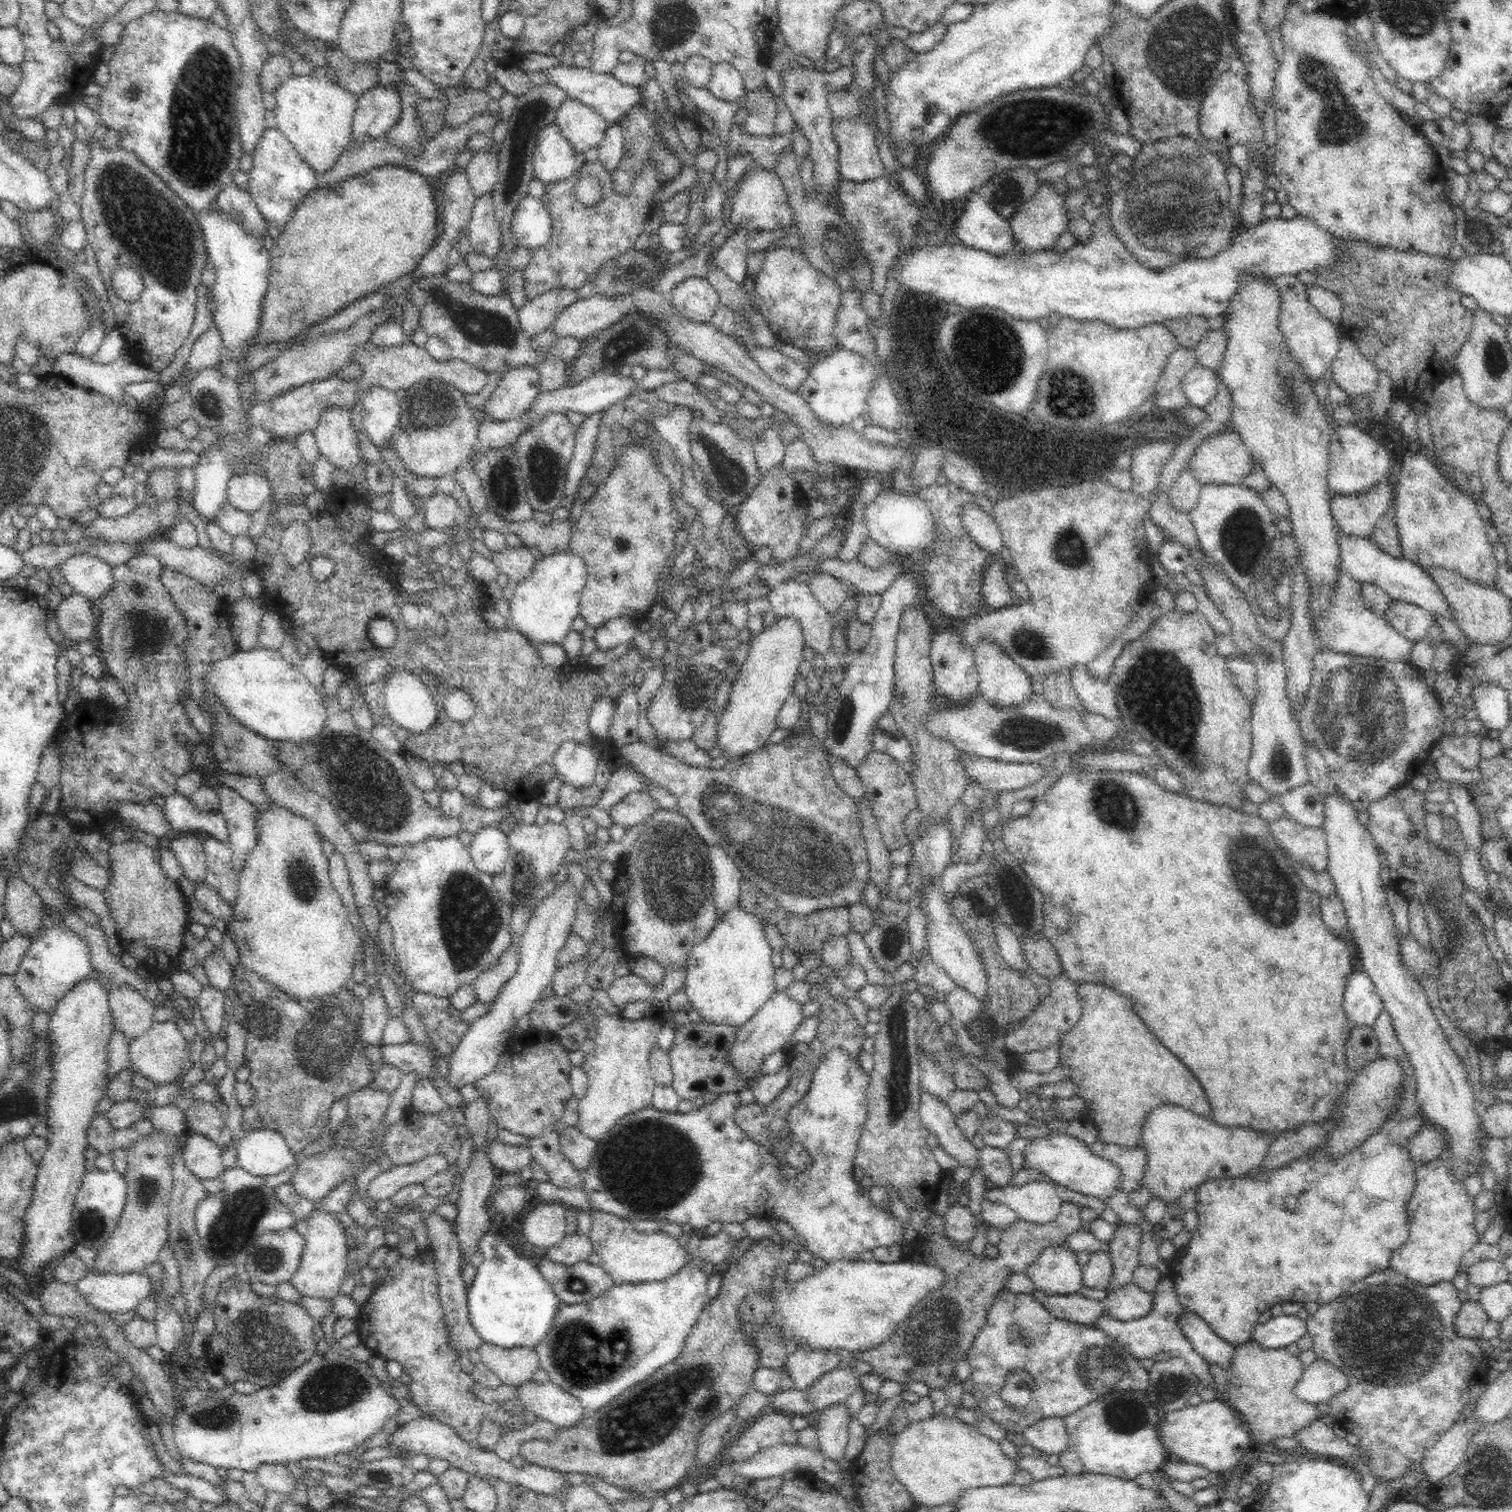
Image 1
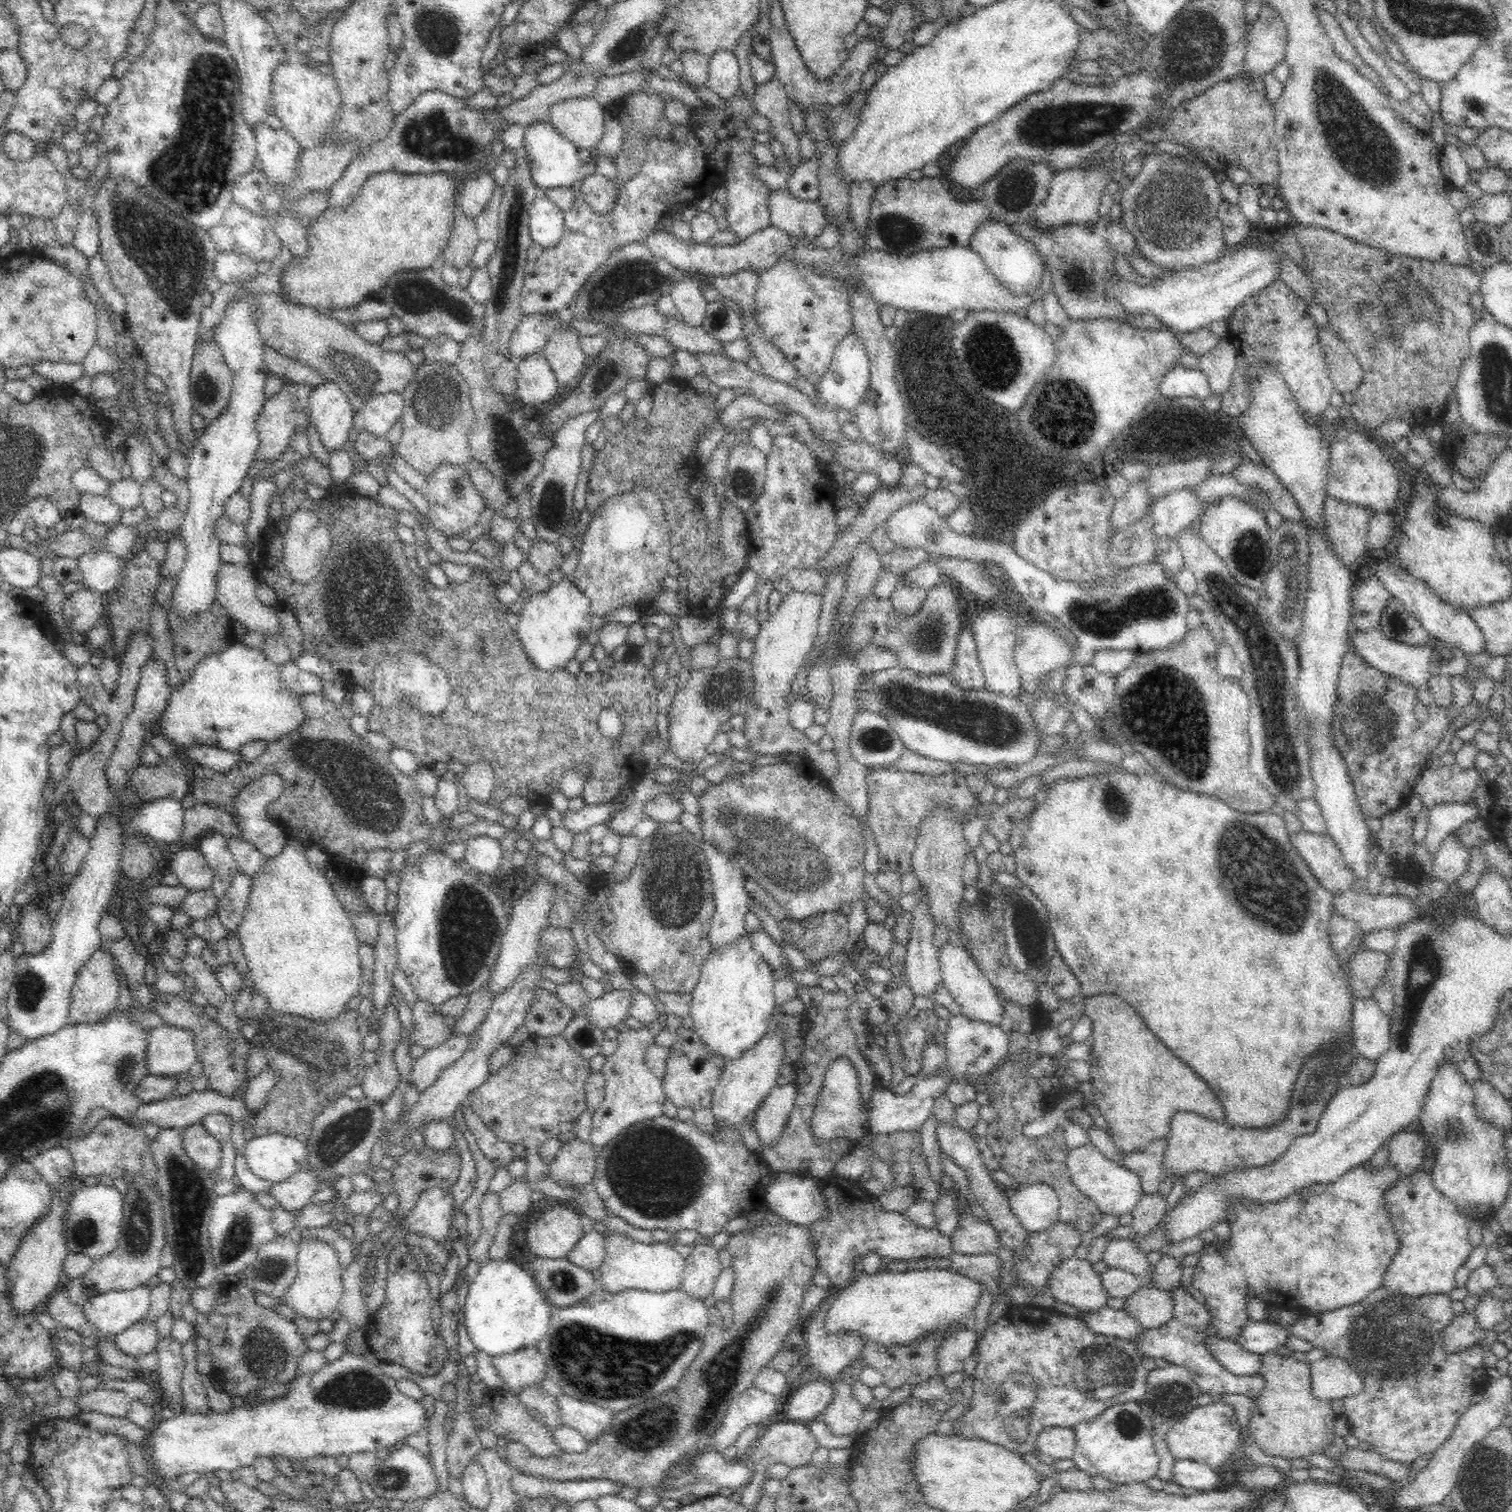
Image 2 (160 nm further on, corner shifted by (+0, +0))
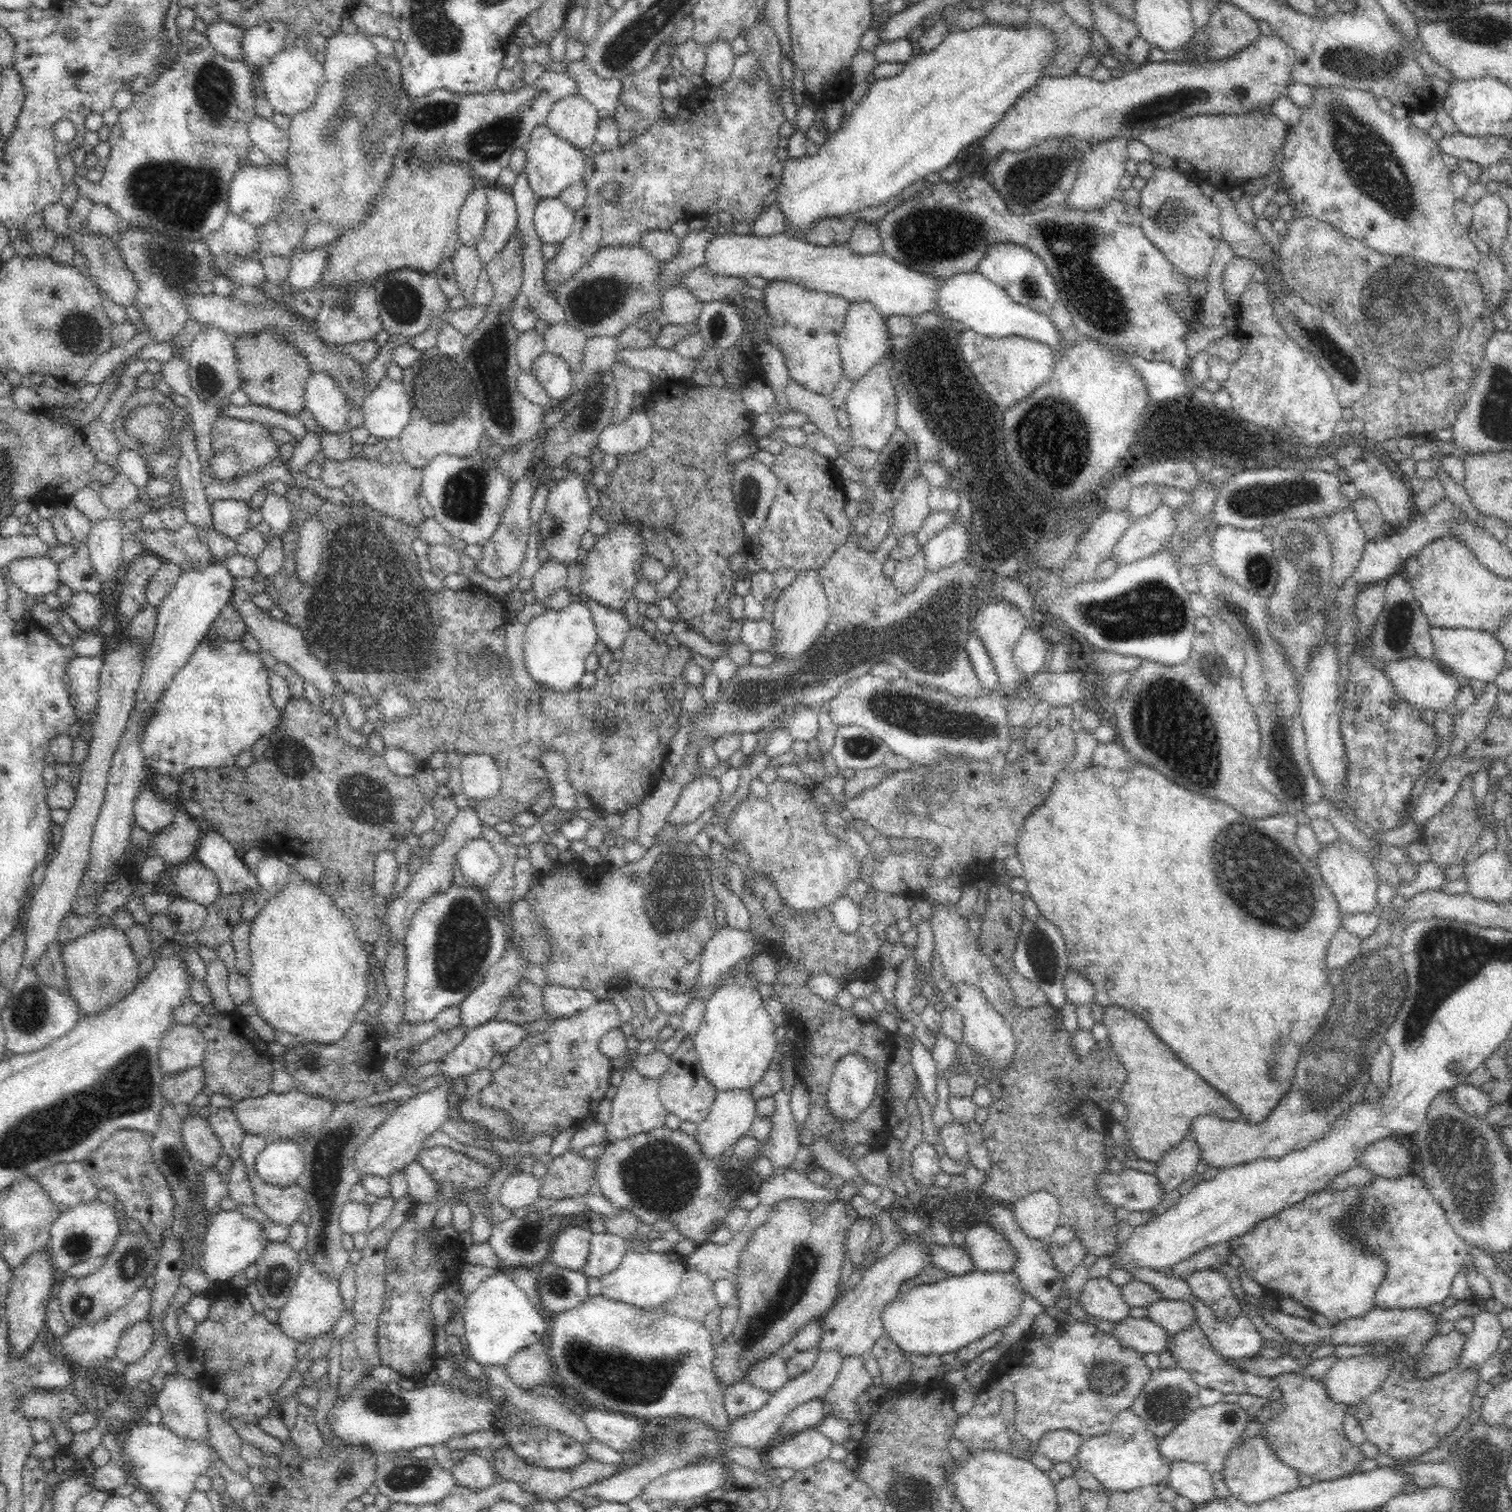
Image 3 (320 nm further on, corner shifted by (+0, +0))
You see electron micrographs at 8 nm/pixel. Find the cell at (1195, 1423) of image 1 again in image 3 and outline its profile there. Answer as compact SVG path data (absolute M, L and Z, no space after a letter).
M1217 1402L1209 1407L1197 1408L1177 1424L1159 1441L1160 1454L1171 1463L1191 1462L1203 1464L1208 1472L1221 1472L1228 1452L1241 1438L1248 1424L1246 1411L1238 1403Z

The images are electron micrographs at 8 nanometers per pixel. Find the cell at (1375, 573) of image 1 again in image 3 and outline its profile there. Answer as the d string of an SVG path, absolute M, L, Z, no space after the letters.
M1432 627L1432 639L1435 659L1449 666L1464 678L1471 680L1477 688L1482 684L1494 683L1496 678L1506 670L1506 650L1496 638L1486 632L1476 630L1441 630Z

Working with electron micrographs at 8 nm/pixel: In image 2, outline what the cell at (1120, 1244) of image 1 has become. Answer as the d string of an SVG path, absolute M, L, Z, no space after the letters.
M1160 1193L1142 1197L1132 1210L1131 1226L1136 1234L1146 1236L1152 1232L1152 1228L1162 1222L1168 1208L1167 1195Z

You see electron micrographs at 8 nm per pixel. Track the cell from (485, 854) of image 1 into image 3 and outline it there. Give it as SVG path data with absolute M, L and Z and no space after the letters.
M484 837L468 841L458 852L457 863L466 884L482 890L498 872L500 863L492 846Z

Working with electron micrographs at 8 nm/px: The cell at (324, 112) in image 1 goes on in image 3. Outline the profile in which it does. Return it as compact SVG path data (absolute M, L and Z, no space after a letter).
M298 39L286 42L272 56L272 60L265 66L264 73L263 93L268 97L274 111L285 114L289 118L312 107L325 82L323 64L318 63L314 56L307 52L303 41Z

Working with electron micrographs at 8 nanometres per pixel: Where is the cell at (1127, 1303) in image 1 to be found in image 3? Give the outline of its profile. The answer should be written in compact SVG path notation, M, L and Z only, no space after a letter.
M1164 1299L1148 1308L1148 1320L1172 1337L1199 1324L1194 1306L1187 1300Z

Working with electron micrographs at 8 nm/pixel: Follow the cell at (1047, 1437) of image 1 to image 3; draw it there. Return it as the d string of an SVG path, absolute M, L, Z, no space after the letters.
M1050 1431L1039 1440L1036 1452L1046 1456L1054 1465L1070 1462L1077 1456L1084 1441L1079 1434L1072 1431Z

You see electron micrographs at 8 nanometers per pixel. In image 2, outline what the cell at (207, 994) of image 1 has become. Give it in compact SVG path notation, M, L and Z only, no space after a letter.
M165 952L162 959L165 969L172 975L186 973L194 978L197 988L205 996L207 1003L214 1008L219 1008L226 1001L226 994L218 982L216 967L212 967L202 957L188 955L183 961L174 961Z

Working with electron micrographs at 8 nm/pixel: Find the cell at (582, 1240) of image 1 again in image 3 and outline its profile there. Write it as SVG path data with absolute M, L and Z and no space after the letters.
M608 1231L593 1233L590 1244L585 1275L594 1276L596 1280L616 1270L622 1264L625 1254L635 1248L634 1243L625 1241Z

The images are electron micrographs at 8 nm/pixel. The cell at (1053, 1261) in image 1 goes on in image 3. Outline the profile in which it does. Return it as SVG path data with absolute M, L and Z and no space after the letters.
M1090 1277L1084 1286L1080 1302L1088 1315L1096 1316L1099 1320L1120 1324L1132 1318L1131 1306L1124 1300L1121 1288L1109 1278Z

